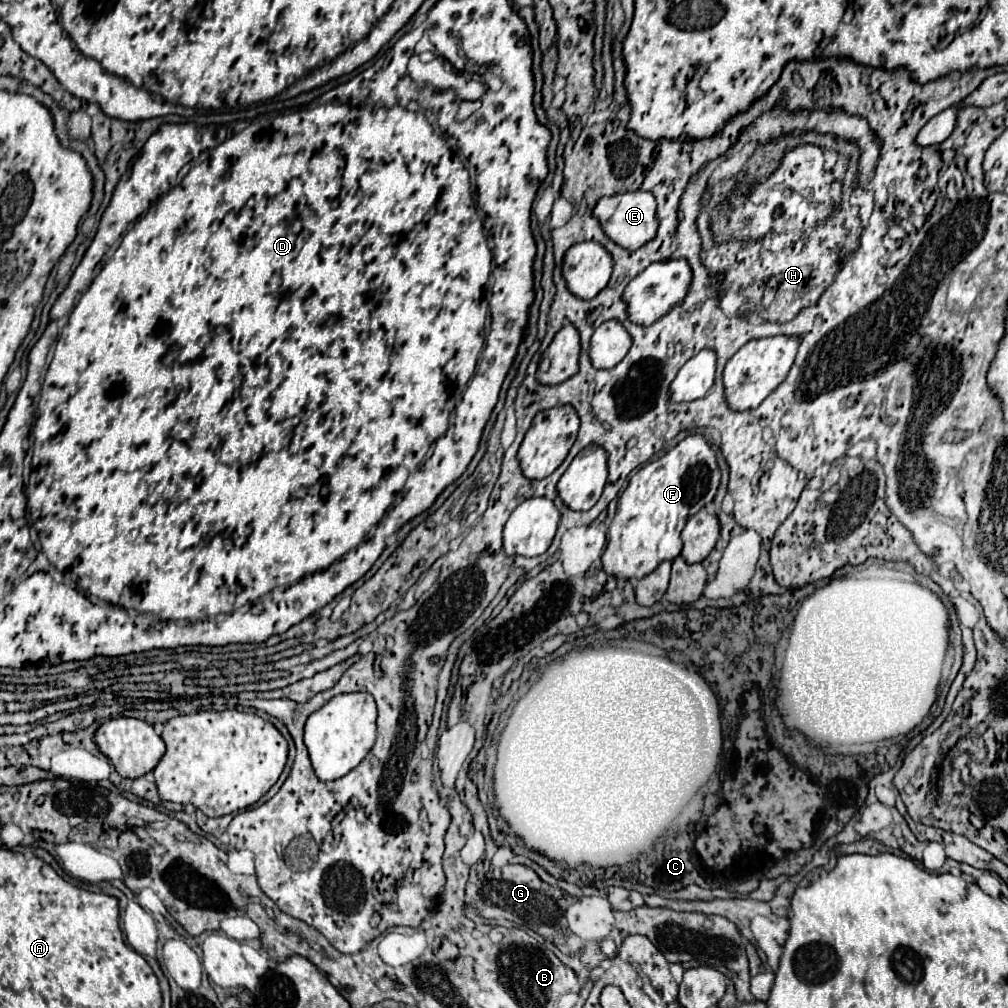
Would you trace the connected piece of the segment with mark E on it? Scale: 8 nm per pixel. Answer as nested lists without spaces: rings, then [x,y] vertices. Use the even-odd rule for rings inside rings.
[[[628,191],[612,197],[602,197],[596,207],[592,209],[592,217],[598,219],[602,231],[620,247],[624,249],[638,249],[646,241],[650,241],[656,235],[658,219],[656,219],[656,201],[650,191]]]

